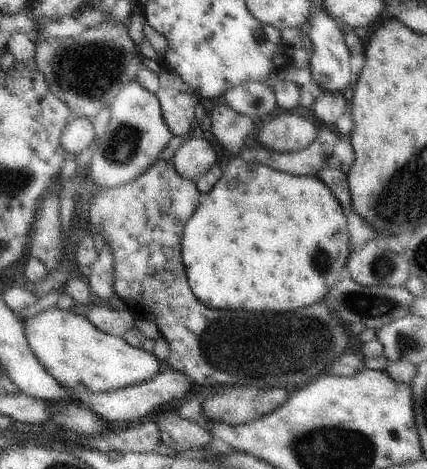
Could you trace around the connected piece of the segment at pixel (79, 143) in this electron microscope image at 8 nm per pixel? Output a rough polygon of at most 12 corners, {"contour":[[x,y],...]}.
{"contour":[[73,117],[61,147],[78,156],[96,141],[89,118]]}

